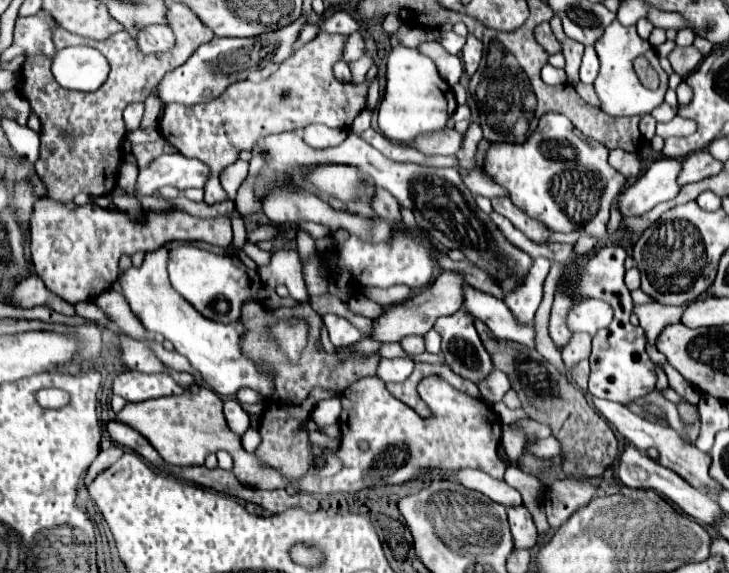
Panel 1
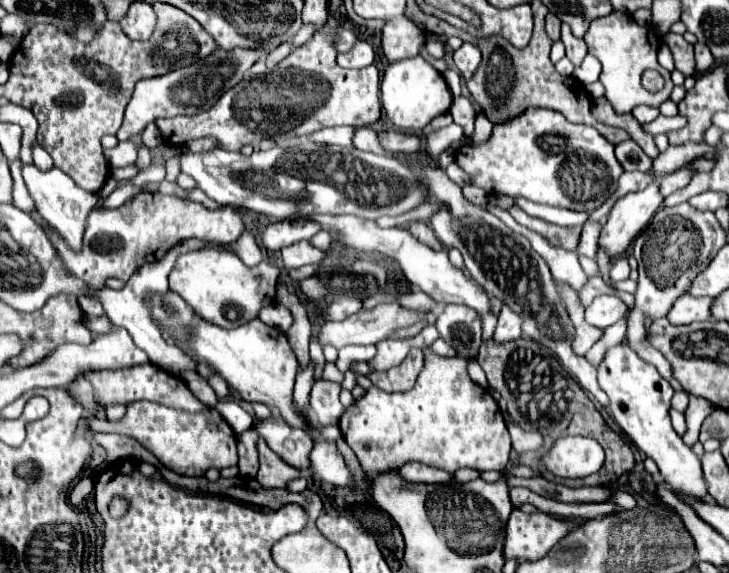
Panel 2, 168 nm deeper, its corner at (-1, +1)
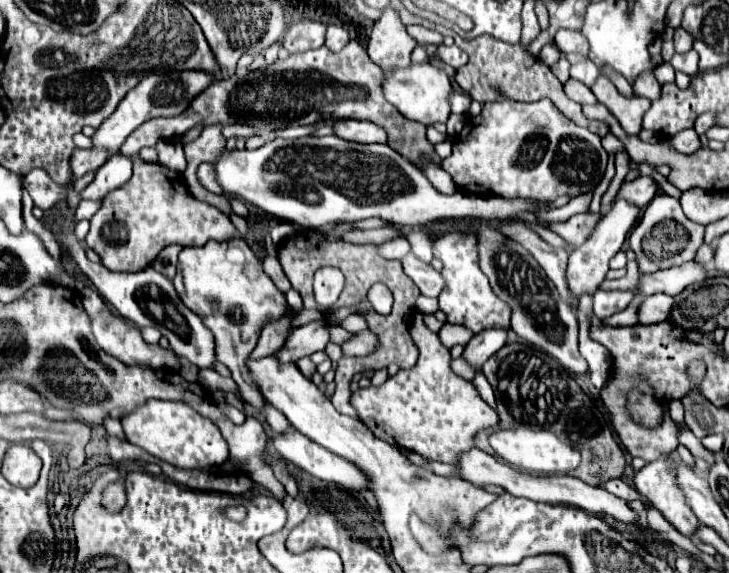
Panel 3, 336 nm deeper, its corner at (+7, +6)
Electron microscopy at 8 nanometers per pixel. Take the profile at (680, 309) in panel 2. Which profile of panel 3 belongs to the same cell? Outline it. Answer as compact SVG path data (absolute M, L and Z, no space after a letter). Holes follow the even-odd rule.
M655 293L647 297L641 303L641 323L657 323L657 321L667 321L671 317L671 311L675 309L675 297L669 297L665 293Z

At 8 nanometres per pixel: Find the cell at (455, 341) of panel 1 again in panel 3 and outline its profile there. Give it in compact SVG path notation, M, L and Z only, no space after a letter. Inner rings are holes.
M451 231L435 237L433 255L443 261L445 289L439 295L439 309L447 315L447 323L463 325L475 335L481 333L481 329L487 329L489 325L509 327L509 305L495 297L489 281L485 281L485 275L481 273L473 233Z

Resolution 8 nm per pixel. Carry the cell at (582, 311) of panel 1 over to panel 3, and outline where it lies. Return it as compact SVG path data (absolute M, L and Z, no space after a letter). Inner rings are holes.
M595 291L593 293L593 313L599 319L607 319L629 305L633 297L631 291Z

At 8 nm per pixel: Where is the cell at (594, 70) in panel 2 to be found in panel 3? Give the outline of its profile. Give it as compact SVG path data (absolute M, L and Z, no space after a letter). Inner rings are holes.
M583 61L583 63L575 63L571 65L571 77L585 83L585 85L591 85L599 75L599 69L593 65L593 61Z

